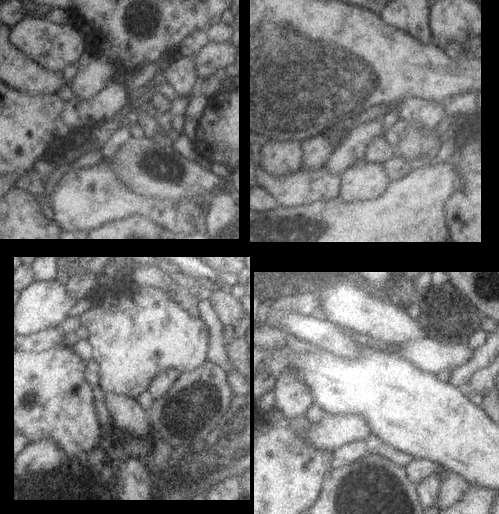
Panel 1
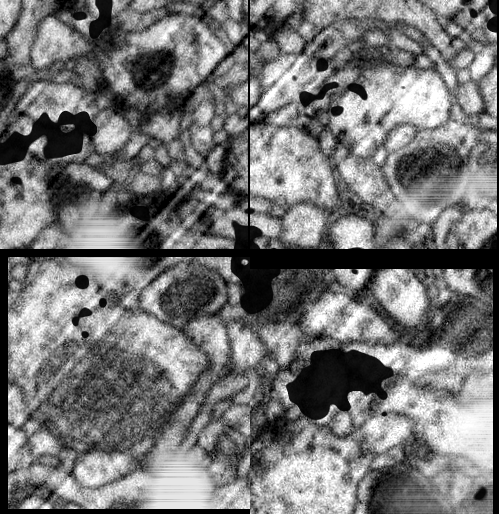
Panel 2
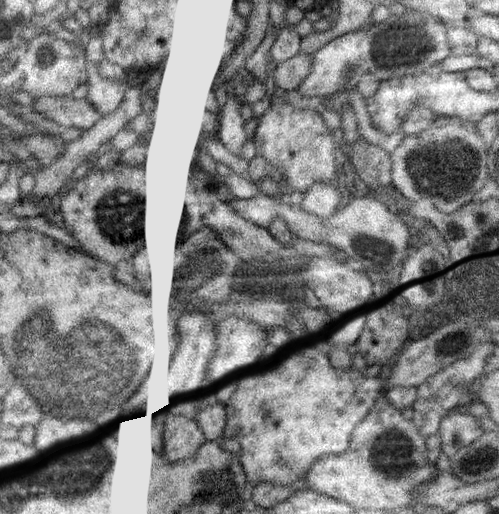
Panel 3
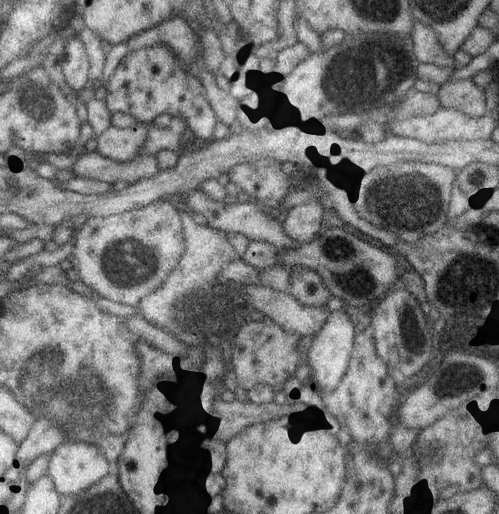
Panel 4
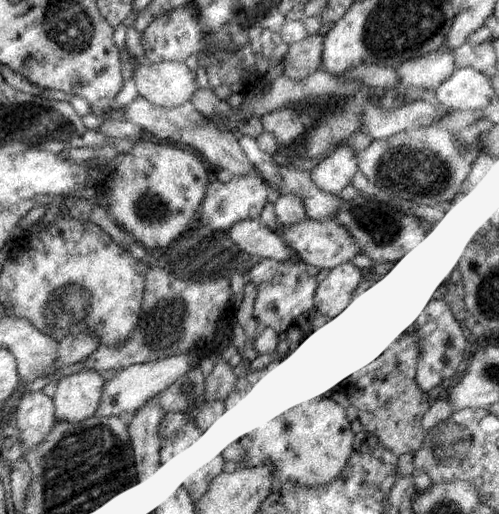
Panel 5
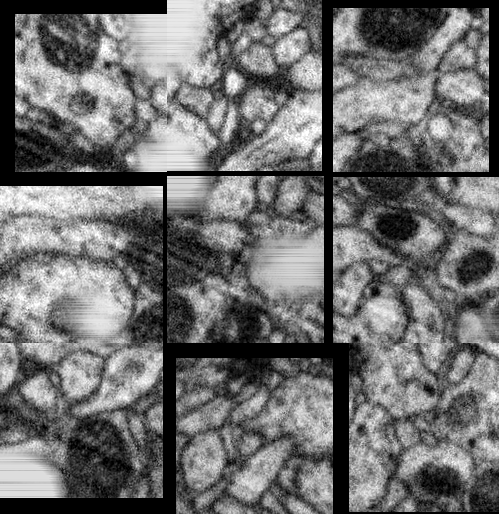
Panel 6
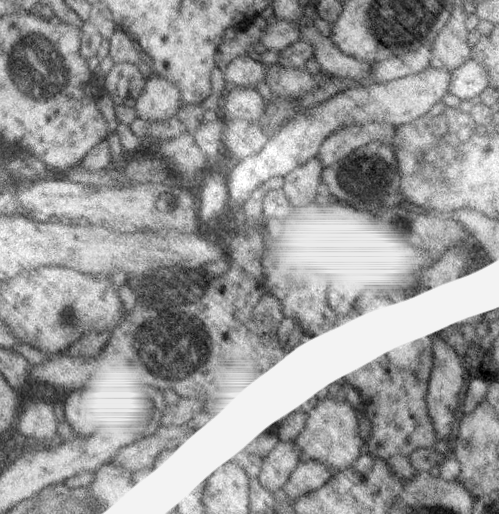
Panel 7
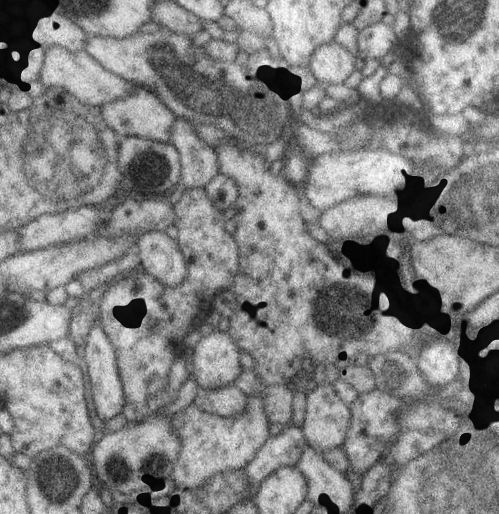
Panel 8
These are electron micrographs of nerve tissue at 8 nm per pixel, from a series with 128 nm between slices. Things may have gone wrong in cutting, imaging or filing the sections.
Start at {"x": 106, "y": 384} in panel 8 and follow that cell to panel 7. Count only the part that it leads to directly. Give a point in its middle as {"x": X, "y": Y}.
{"x": 442, "y": 393}

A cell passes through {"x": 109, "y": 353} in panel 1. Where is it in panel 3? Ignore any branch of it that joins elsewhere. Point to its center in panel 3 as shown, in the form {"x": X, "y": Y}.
{"x": 447, "y": 92}

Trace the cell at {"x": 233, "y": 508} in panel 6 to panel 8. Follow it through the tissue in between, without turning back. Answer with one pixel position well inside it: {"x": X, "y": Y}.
{"x": 326, "y": 487}

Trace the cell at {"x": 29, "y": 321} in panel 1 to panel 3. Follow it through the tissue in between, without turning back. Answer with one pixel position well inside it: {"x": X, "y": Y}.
{"x": 413, "y": 43}

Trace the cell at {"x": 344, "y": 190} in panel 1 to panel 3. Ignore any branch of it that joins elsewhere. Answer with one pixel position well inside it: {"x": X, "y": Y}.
{"x": 181, "y": 438}

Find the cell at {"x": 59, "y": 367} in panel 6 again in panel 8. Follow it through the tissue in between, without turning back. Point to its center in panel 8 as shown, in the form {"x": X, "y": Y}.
{"x": 439, "y": 362}

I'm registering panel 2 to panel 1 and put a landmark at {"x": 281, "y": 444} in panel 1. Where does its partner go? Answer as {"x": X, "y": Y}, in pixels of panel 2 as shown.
{"x": 314, "y": 467}

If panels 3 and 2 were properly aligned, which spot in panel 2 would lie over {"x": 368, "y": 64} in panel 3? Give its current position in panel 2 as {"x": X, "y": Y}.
{"x": 334, "y": 76}

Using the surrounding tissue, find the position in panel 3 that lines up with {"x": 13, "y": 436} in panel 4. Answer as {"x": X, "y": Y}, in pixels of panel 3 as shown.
{"x": 7, "y": 391}

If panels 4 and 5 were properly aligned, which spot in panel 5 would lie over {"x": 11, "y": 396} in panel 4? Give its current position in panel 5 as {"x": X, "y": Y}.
{"x": 21, "y": 331}

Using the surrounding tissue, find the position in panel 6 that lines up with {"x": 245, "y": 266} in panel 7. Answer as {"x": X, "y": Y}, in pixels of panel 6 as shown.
{"x": 242, "y": 250}

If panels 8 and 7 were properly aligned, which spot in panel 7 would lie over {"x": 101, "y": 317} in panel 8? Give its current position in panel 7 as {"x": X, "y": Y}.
{"x": 442, "y": 360}

